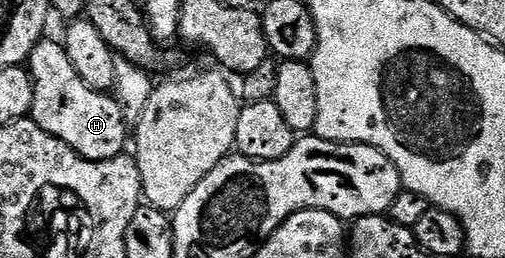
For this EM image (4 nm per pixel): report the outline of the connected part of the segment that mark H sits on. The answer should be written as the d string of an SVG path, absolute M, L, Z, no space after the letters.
M45 38L36 45L34 51L28 55L26 67L32 73L32 85L34 86L34 102L30 119L34 121L46 134L61 140L66 146L70 146L80 156L87 160L113 160L125 151L130 144L130 124L125 119L123 110L115 95L98 90L90 90L82 78L78 78L78 70L74 70L74 62L66 54L63 43L59 39Z

